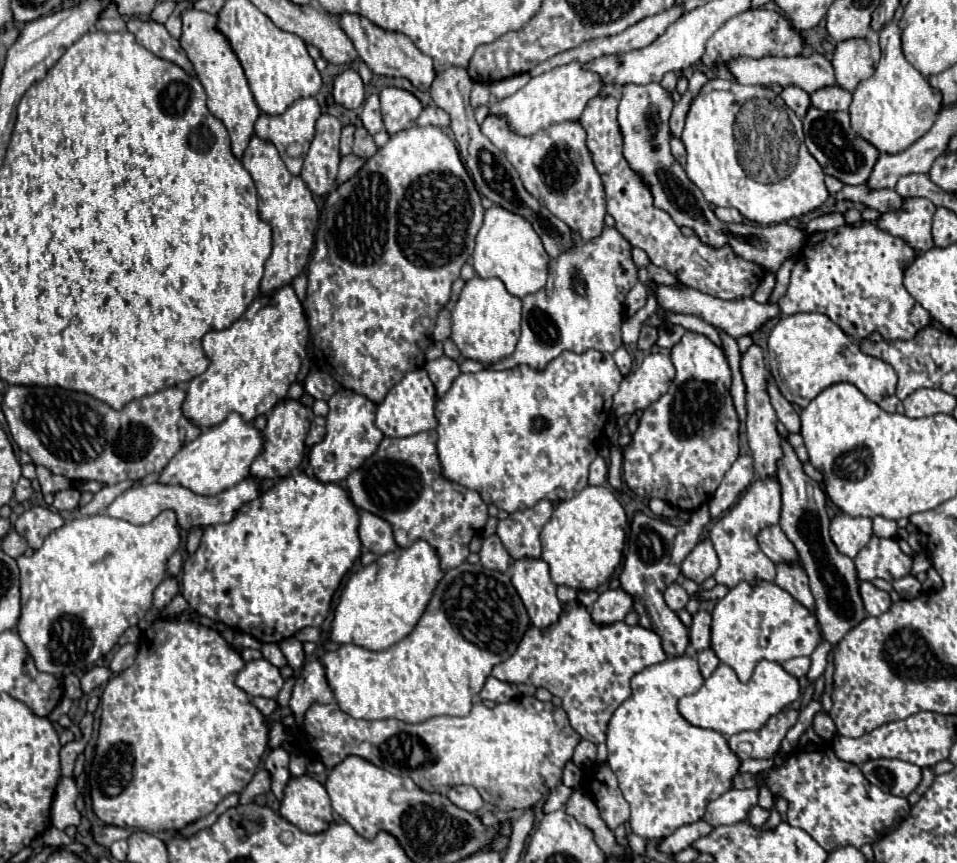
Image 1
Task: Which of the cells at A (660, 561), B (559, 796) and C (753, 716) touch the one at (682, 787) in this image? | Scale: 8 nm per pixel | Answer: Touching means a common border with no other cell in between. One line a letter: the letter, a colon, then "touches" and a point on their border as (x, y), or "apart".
A: touches (676, 655)
B: apart
C: touches (689, 721)

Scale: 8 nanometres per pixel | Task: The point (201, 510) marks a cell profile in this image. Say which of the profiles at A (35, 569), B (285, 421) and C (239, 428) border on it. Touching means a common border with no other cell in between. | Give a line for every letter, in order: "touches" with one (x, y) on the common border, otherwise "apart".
A: touches (149, 521)
B: touches (255, 479)
C: touches (200, 494)

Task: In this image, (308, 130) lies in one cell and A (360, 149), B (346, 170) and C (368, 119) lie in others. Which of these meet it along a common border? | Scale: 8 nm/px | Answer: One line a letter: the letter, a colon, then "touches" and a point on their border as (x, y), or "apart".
A: apart
B: apart
C: apart

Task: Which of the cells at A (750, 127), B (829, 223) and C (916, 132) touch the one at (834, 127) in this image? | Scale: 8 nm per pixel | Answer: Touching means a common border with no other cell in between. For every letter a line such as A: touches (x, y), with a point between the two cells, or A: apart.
A: touches (816, 160)
B: apart
C: touches (860, 135)

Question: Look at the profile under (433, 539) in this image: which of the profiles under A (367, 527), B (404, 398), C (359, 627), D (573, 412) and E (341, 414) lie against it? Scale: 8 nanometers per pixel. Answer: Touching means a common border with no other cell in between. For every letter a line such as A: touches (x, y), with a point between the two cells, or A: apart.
A: touches (382, 519)
B: touches (408, 435)
C: touches (430, 547)
D: touches (449, 479)
E: touches (365, 459)

